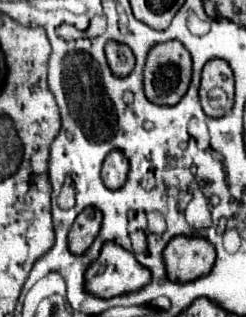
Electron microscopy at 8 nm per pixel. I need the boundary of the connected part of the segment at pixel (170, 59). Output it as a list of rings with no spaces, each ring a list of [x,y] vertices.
[[[180,41],[158,43],[144,65],[144,91],[152,103],[176,105],[188,91],[192,59]]]

